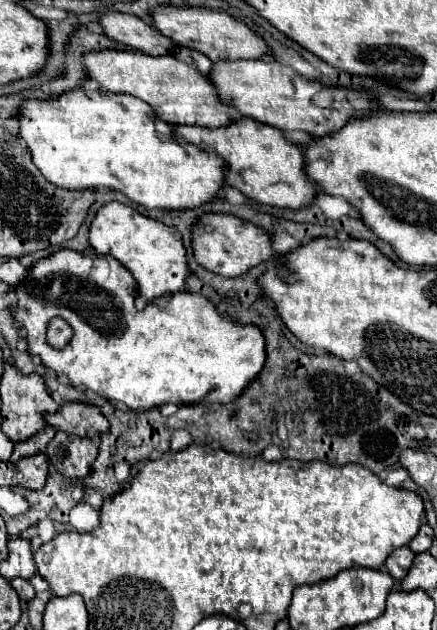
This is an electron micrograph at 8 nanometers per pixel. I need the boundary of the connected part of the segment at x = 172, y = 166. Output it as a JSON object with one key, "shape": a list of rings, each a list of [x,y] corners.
{"shape":[[[74,88],[48,100],[24,100],[18,108],[16,120],[20,122],[18,138],[28,144],[32,162],[52,184],[58,184],[62,188],[110,188],[120,190],[136,204],[142,204],[150,210],[184,210],[210,202],[212,198],[216,198],[218,190],[224,184],[222,158],[202,152],[184,140],[174,140],[172,126],[158,120],[152,108],[134,96],[100,90],[84,92],[80,88]]]}

